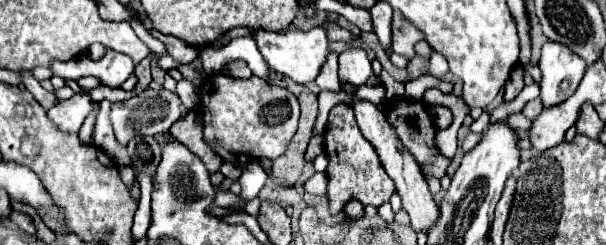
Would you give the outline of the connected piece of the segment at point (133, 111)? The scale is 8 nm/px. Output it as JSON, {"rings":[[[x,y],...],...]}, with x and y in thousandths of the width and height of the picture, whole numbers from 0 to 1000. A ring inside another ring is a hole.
{"rings":[[[266,351],[262,367],[243,359],[210,416],[190,416],[183,433],[183,506],[188,547],[193,555],[193,580],[200,596],[206,596],[219,555],[246,555],[246,547],[256,555],[262,539],[276,539],[282,522],[282,506],[289,490],[295,490],[295,473],[299,473],[295,441],[302,449],[295,384],[276,367],[272,351]]]}

